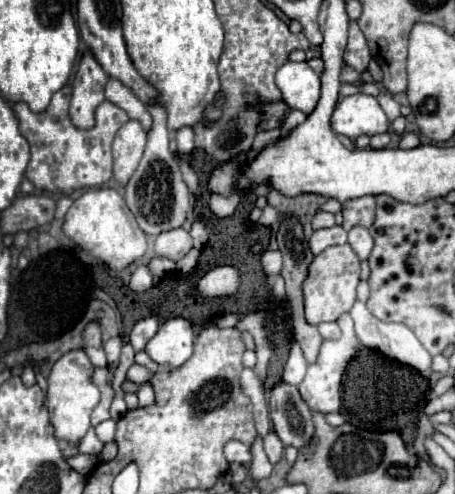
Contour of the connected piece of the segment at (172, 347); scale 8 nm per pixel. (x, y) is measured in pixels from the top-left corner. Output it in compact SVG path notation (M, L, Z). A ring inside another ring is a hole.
M170 318L146 342L144 350L160 368L174 370L192 356L192 342L192 324L184 318Z

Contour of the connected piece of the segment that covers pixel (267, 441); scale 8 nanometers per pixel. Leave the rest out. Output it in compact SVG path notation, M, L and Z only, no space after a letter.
M270 432L270 434L264 436L264 452L266 452L266 456L270 458L272 464L276 464L280 460L280 456L284 452L284 446L282 446L280 438L274 432Z

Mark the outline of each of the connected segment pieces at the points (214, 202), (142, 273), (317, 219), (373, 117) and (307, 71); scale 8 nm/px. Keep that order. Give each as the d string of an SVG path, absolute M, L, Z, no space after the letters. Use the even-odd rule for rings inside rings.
M234 192L234 194L230 194L228 198L226 196L220 196L220 194L214 194L212 198L210 198L210 210L212 210L212 214L216 216L216 218L226 218L226 216L230 216L232 212L234 212L234 208L238 206L238 194Z
M146 264L138 266L134 272L132 272L132 278L130 278L130 290L134 292L144 292L148 290L150 286L154 284L154 274L150 272L150 268Z
M318 212L312 220L312 230L318 230L318 228L332 228L336 222L334 222L334 214L330 212Z
M352 94L344 96L338 102L330 118L330 126L336 134L358 138L362 136L362 132L374 132L374 134L386 132L390 122L374 96Z
M286 62L276 72L276 86L290 108L310 114L320 98L320 76L306 62Z

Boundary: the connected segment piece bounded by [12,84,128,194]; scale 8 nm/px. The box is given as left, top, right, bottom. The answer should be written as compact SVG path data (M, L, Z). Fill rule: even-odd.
M66 84L52 96L52 102L44 112L32 112L26 102L16 102L12 106L20 122L20 132L30 144L30 164L26 168L26 178L38 190L52 194L72 192L84 186L100 186L108 182L112 176L112 140L120 126L128 120L128 114L122 108L114 106L112 102L102 102L96 108L94 128L76 128L68 114L70 96L72 86Z

